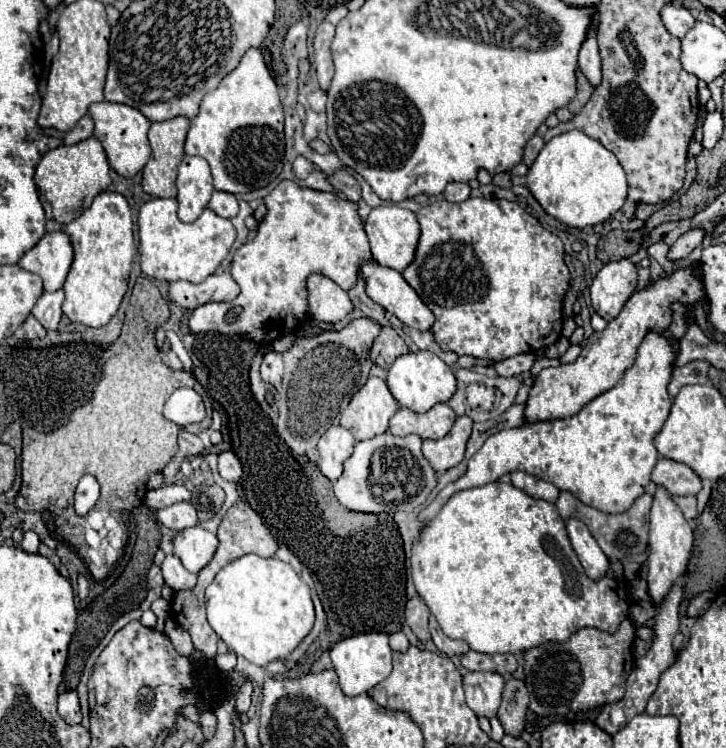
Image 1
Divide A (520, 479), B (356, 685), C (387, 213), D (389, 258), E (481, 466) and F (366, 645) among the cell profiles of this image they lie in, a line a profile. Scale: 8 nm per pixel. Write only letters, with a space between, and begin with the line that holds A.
A
B F
C D
E

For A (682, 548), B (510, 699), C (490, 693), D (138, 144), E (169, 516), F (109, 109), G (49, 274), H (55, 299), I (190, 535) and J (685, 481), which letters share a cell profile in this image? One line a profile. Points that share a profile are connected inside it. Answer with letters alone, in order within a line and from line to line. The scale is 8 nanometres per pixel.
A
B
C
D F
E
G
H
I
J

